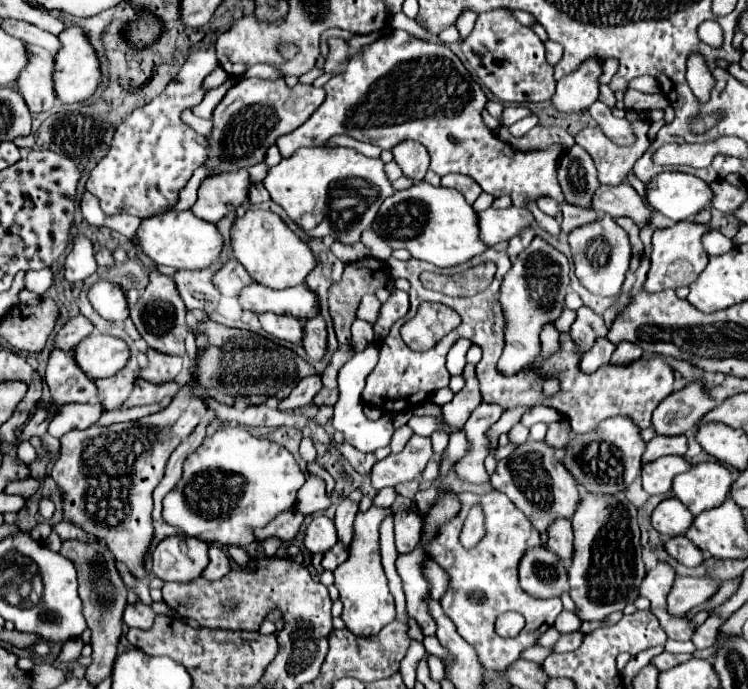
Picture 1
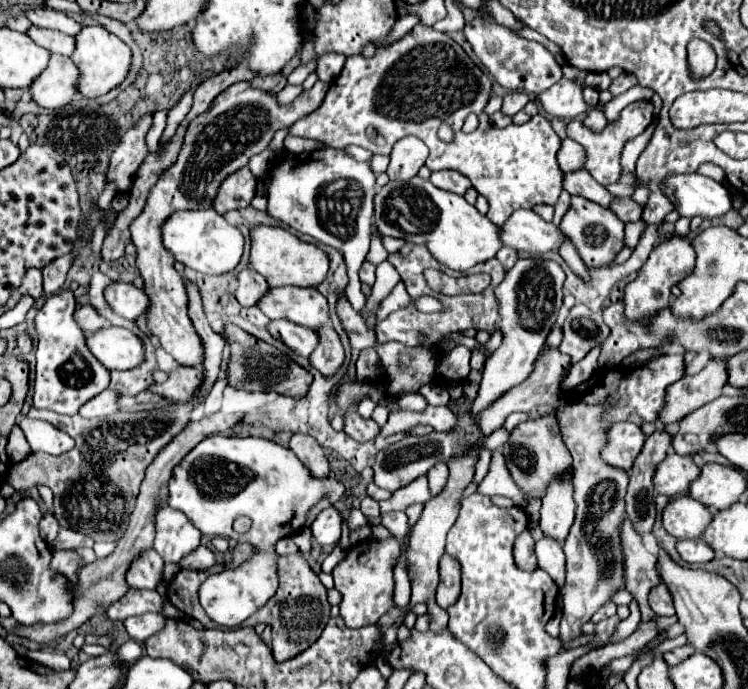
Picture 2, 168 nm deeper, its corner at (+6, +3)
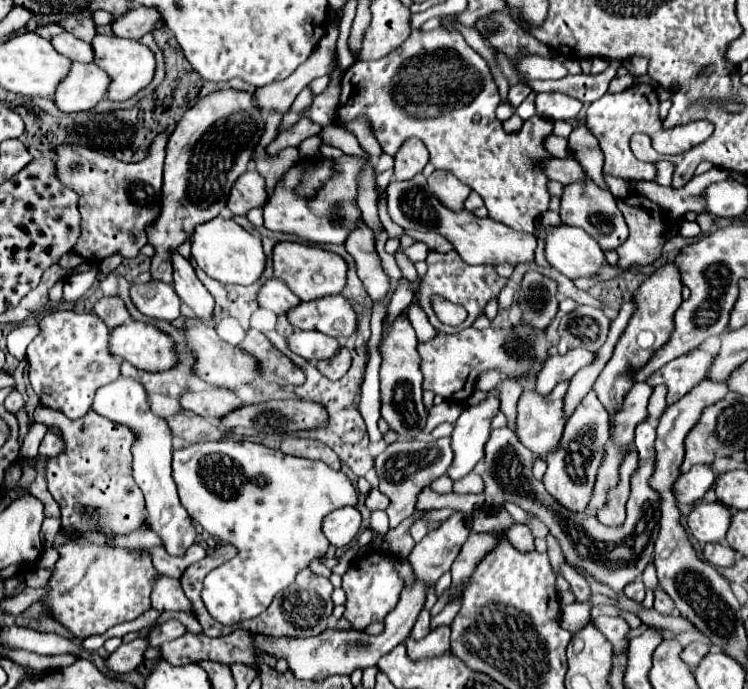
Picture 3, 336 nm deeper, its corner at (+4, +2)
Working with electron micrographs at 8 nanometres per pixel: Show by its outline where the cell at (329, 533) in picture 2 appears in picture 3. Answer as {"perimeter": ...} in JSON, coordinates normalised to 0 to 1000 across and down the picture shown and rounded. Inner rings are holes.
{"perimeter":[[[473,734],[457,736],[436,747],[430,771],[444,794],[457,797],[473,785],[484,759],[484,747]]]}

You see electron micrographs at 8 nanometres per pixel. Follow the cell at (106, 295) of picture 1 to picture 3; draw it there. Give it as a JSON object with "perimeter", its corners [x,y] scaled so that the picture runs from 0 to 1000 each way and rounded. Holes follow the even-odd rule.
{"perimeter":[[[201,405],[198,411],[176,414],[174,428],[182,446],[198,460],[233,466],[243,457],[243,434],[227,411]]]}

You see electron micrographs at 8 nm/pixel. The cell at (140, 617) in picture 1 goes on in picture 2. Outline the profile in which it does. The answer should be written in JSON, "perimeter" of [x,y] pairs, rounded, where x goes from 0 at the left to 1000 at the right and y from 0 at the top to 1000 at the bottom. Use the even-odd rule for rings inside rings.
{"perimeter":[[[193,891],[193,894],[176,894],[166,900],[168,917],[176,923],[182,932],[193,932],[198,923],[211,917],[219,909],[219,894],[217,891]]]}

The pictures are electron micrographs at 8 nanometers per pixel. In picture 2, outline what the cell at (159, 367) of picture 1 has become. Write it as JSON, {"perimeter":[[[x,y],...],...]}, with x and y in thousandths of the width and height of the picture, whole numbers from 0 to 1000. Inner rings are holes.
{"perimeter":[[[238,531],[225,543],[222,554],[203,557],[201,569],[209,569],[230,583],[246,583],[246,581],[257,581],[257,569],[262,569],[267,552],[270,552],[270,540],[265,534]]]}

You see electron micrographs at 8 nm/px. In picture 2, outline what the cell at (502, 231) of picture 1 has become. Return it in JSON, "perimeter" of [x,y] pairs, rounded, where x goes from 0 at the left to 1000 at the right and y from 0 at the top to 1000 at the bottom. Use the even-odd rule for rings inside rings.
{"perimeter":[[[690,305],[666,331],[668,331],[668,348],[674,357],[690,360],[693,366],[709,366],[709,369],[746,363],[754,345],[749,331],[743,331],[738,322],[725,319],[714,305]]]}

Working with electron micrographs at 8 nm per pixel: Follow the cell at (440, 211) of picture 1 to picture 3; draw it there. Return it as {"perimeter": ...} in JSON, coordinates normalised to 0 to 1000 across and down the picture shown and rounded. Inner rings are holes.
{"perimeter":[[[561,251],[553,260],[545,263],[524,263],[519,269],[519,306],[527,324],[532,324],[540,335],[559,332],[559,335],[583,335],[594,344],[599,344],[607,356],[607,361],[615,367],[615,373],[628,385],[668,385],[668,382],[709,382],[714,379],[717,364],[717,344],[709,338],[687,335],[671,324],[663,324],[658,318],[639,318],[628,306],[618,303],[615,309],[607,309],[596,300],[591,300],[583,286],[575,280],[570,257]]]}

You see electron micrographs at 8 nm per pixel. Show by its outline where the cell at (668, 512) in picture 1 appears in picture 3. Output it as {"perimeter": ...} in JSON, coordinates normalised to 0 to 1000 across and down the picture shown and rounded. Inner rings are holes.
{"perimeter":[[[933,730],[920,747],[920,768],[936,788],[960,788],[971,779],[979,742],[965,730]]]}

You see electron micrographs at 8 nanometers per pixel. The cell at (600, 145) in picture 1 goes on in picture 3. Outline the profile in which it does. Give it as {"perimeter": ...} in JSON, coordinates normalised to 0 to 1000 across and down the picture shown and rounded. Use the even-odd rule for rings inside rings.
{"perimeter":[[[850,120],[829,135],[807,135],[802,147],[791,149],[783,164],[783,184],[799,202],[802,216],[807,222],[807,251],[821,257],[832,257],[837,263],[874,263],[877,242],[872,237],[861,237],[848,228],[842,216],[842,199],[848,193],[872,196],[885,184],[885,173],[880,164],[880,138],[872,123]]]}

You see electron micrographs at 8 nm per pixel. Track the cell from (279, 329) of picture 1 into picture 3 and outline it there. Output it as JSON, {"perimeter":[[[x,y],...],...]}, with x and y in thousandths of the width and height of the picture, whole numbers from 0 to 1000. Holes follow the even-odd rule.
{"perimeter":[[[396,480],[385,489],[385,504],[404,515],[409,524],[430,524],[447,518],[457,501],[447,489],[436,489],[430,483],[409,483],[409,480]]]}

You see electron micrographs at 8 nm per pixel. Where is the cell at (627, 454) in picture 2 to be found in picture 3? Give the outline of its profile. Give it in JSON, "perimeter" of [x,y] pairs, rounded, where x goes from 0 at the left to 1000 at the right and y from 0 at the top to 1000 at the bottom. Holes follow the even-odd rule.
{"perimeter":[[[866,611],[856,614],[850,620],[850,640],[848,640],[848,649],[853,652],[856,669],[874,663],[874,640],[877,640],[877,620],[869,617]]]}

